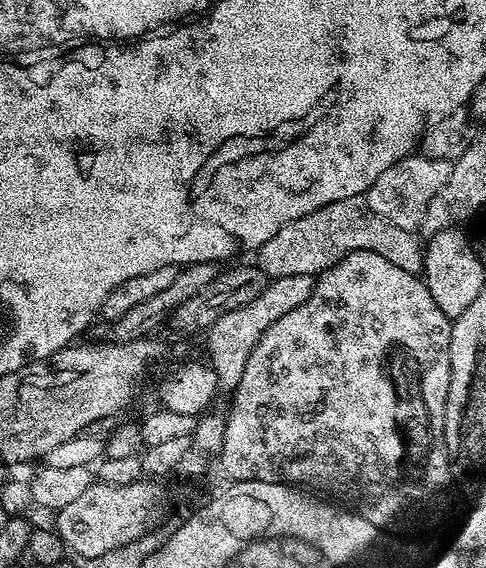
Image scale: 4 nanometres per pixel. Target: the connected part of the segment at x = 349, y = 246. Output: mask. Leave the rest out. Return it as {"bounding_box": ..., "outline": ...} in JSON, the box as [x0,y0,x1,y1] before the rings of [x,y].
{"bounding_box":[255,195,425,280],"outline":[[[364,195],[354,196],[331,202],[304,218],[286,223],[256,251],[255,263],[271,280],[296,274],[317,276],[325,269],[332,268],[340,258],[349,253],[369,250],[380,254],[393,265],[417,274],[423,269],[425,251],[417,239],[419,238],[416,233],[403,230],[401,226],[393,226],[392,223],[369,211]]]}

